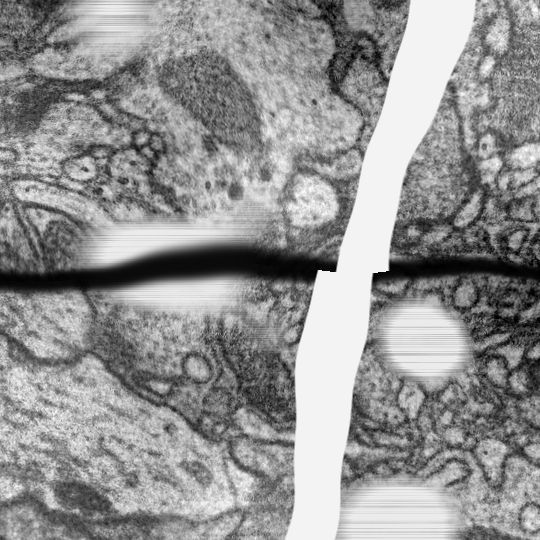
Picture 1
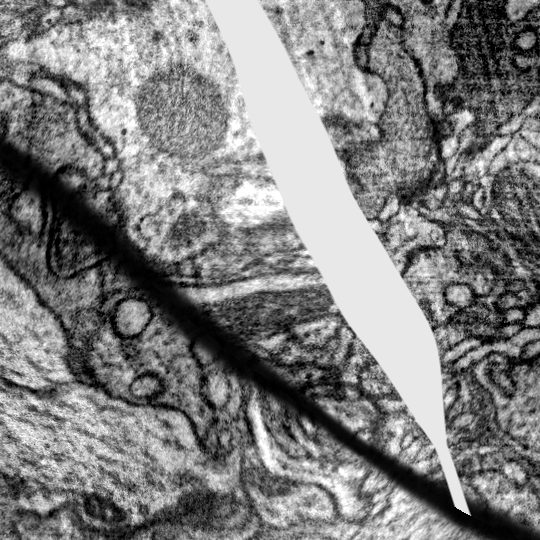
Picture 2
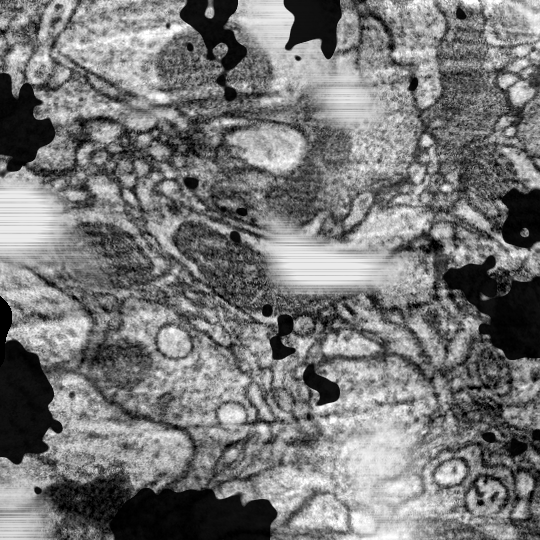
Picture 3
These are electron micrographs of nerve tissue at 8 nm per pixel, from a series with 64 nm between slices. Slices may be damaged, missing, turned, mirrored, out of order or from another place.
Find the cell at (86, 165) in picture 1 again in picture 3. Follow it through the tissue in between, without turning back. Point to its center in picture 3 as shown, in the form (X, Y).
(83, 153)

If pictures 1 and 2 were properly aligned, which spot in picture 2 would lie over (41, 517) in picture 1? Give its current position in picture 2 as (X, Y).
(73, 534)

